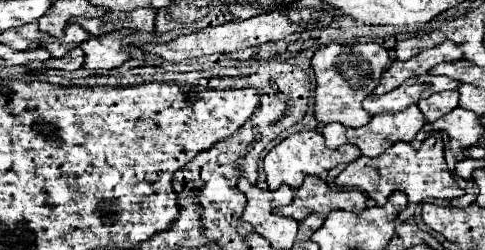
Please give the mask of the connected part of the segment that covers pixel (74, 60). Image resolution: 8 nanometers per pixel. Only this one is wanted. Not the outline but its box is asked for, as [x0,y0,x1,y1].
[44,48,84,72]

